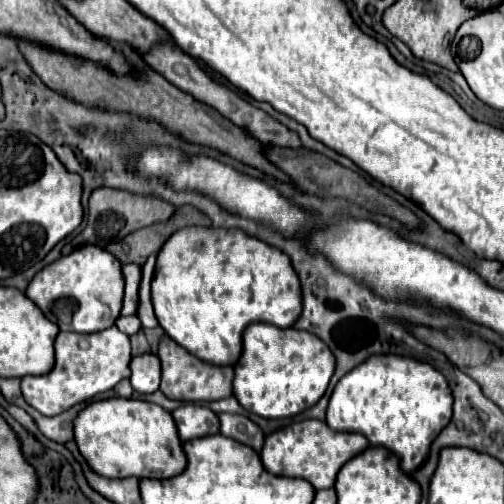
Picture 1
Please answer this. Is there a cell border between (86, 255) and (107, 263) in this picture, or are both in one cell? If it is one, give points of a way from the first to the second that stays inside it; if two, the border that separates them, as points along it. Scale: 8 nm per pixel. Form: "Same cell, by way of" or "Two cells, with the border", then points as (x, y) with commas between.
Same cell, by way of (92, 265)

